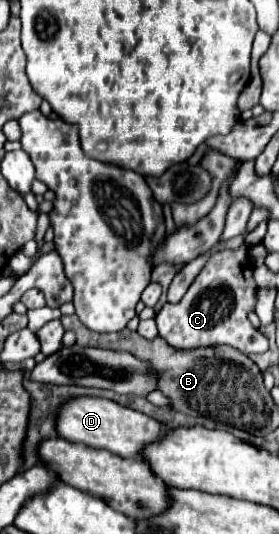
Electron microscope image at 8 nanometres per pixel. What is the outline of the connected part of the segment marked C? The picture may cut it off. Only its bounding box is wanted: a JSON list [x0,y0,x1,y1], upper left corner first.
[157,244,261,354]

